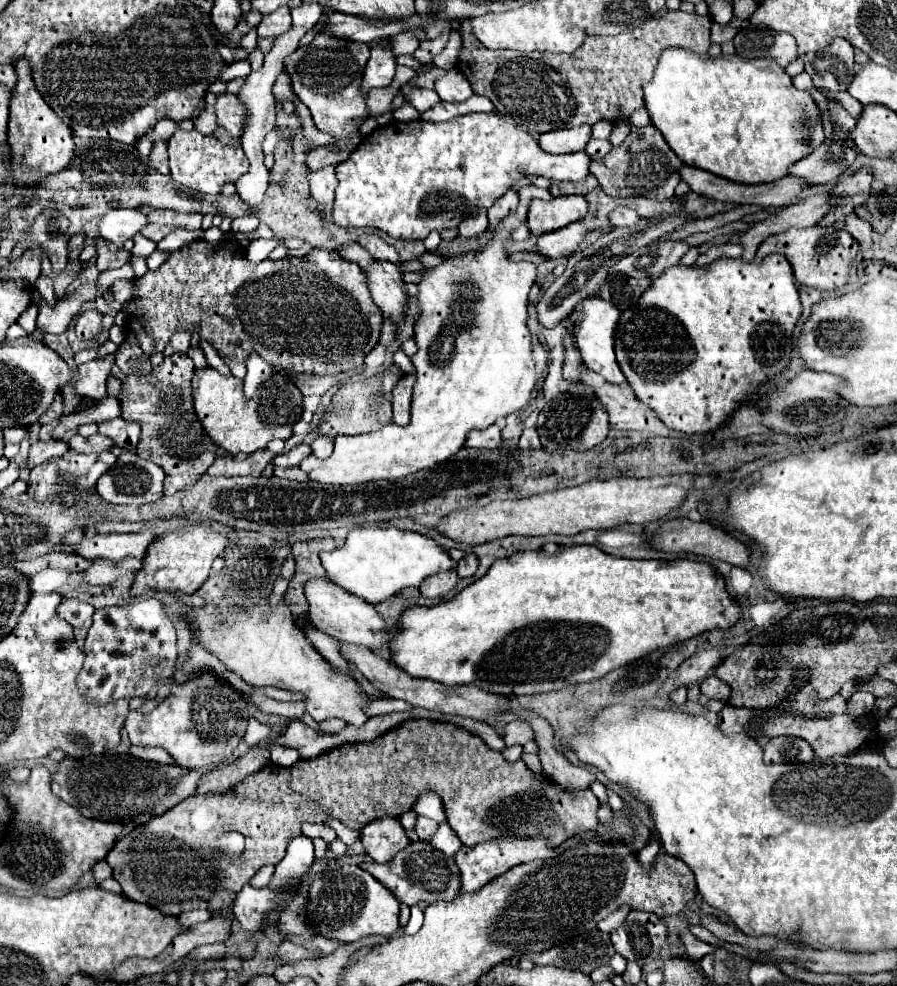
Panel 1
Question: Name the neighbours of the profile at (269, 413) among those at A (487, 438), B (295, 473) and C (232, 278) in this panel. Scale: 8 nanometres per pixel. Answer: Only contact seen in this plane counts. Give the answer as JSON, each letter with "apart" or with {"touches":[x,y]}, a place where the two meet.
{"A":"apart","B":"apart","C":{"touches":[284,371]}}

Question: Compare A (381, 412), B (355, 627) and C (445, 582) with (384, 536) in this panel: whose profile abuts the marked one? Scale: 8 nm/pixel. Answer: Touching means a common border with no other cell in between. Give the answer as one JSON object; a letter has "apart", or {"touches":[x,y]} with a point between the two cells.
{"A":"apart","B":{"touches":[348,591]},"C":{"touches":[435,574]}}

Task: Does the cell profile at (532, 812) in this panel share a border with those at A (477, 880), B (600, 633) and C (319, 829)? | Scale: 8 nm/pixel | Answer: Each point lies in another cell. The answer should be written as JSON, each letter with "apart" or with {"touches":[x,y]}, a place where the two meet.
{"A":{"touches":[512,836]},"B":"apart","C":{"touches":[313,822]}}

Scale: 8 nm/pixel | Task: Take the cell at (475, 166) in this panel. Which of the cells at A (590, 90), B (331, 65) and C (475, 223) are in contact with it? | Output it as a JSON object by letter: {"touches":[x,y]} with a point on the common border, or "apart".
{"A":{"touches":[520,126]},"B":{"touches":[358,146]},"C":{"touches":[470,215]}}

